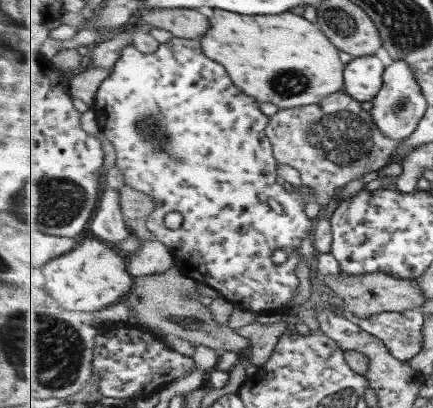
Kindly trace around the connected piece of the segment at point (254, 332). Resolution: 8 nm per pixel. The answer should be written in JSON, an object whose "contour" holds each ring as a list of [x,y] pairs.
{"contour":[[[253,321],[236,328],[236,333],[250,340],[250,362],[256,366],[264,364],[272,352],[280,336],[287,331],[288,322],[280,321],[274,324],[260,324]]]}

